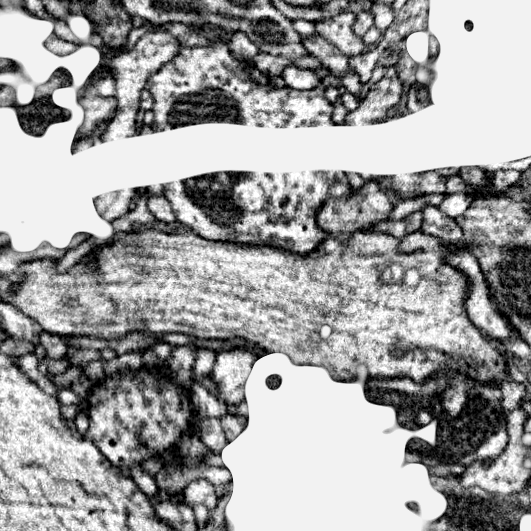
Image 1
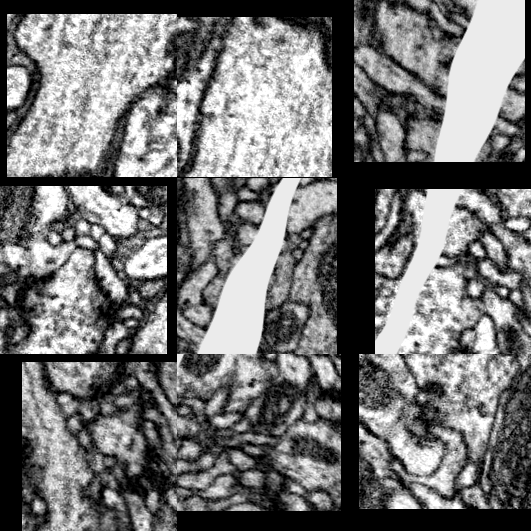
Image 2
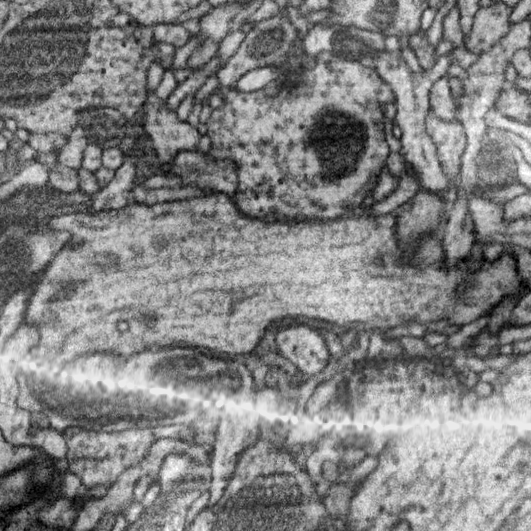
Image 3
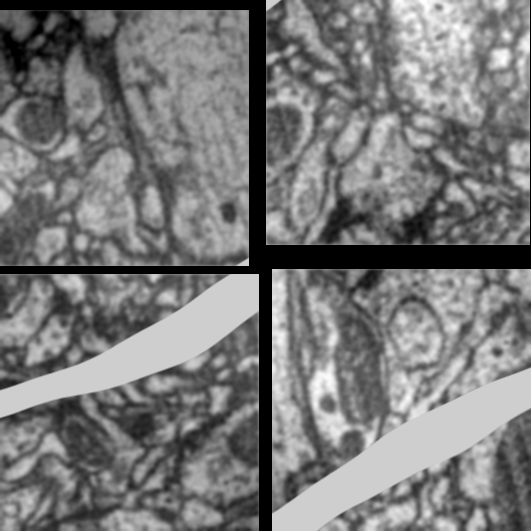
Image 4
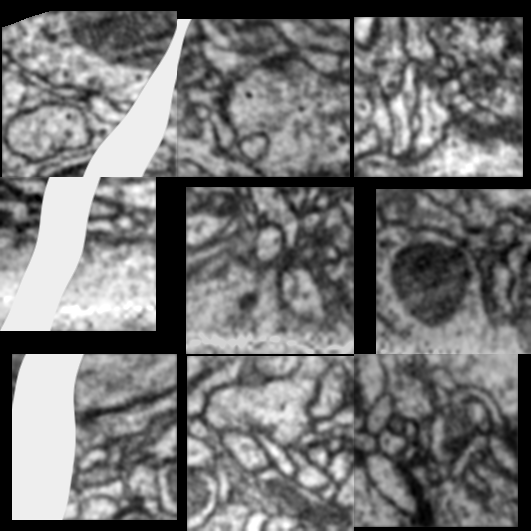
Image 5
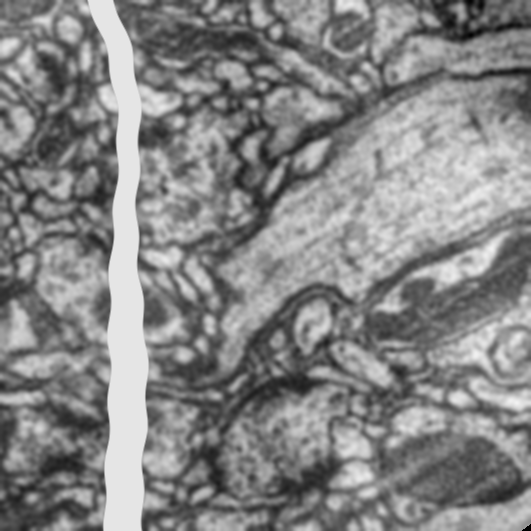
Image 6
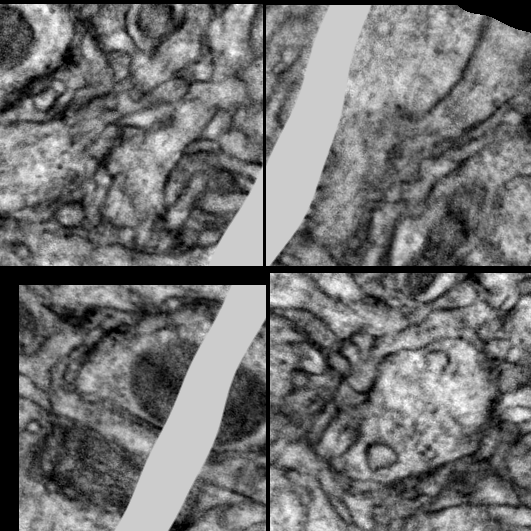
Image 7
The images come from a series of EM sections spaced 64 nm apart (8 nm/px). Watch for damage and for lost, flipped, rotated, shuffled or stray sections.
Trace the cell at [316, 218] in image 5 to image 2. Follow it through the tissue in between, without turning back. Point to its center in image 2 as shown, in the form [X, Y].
[150, 288]

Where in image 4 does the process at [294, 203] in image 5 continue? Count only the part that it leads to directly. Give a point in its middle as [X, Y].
[363, 9]

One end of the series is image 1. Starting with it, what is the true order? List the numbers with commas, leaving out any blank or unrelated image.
1, 3, 2, 6, 4, 5, 7

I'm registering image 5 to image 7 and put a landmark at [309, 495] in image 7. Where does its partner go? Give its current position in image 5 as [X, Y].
[426, 153]

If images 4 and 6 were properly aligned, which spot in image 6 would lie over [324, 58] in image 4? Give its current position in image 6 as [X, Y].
[236, 333]

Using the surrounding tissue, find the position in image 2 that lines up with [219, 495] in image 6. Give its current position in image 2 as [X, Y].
[56, 395]

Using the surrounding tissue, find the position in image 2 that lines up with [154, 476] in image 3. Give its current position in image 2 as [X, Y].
[440, 427]

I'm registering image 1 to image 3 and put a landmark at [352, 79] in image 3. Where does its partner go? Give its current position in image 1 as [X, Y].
[189, 66]

